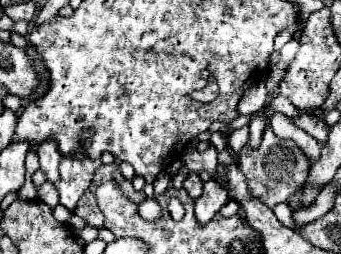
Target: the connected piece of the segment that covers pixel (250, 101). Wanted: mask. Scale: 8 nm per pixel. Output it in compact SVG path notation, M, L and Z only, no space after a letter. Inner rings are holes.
M263 82L258 83L258 85L254 85L254 87L249 88L256 88L256 89L247 89L245 91L245 95L240 100L240 103L238 105L238 112L240 115L247 115L247 114L253 114L254 112L259 111L263 105L264 101L267 97L267 89Z

